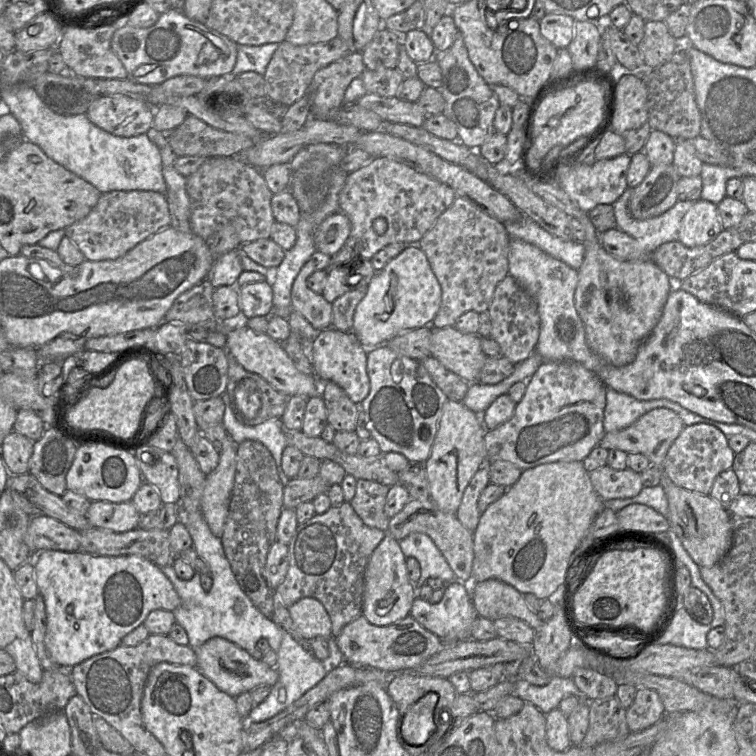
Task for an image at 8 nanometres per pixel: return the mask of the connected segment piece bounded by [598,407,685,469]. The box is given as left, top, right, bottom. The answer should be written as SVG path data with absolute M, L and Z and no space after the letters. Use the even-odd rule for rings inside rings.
M664 407L655 408L639 417L630 426L616 432L605 433L598 445L607 450L619 449L626 453L641 453L651 464L662 469L670 446L684 427L682 419L673 410Z

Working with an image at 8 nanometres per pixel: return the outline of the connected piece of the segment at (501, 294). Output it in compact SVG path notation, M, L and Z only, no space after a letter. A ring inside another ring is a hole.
M511 275L498 283L487 311L491 321L490 337L500 346L503 357L515 365L535 351L540 331L537 303Z

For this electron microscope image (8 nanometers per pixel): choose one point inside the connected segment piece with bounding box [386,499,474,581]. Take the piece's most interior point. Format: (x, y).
(455, 542)

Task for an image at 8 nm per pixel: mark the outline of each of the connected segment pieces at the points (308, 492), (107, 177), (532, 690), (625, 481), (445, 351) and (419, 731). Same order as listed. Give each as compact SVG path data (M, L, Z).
M318 475L310 479L289 479L283 486L283 508L295 509L300 503L327 493L330 486Z
M31 84L2 86L1 102L20 123L24 139L38 145L50 159L86 180L101 193L134 190L163 193L169 210L181 208L190 220L186 177L175 169L177 155L169 143L160 149L146 134L115 136L94 125L86 114L58 114L43 102Z
M551 677L543 686L536 686L522 679L513 679L513 694L525 703L537 707L542 713L547 714L559 706L560 701L569 695L575 695L580 700L587 700L570 677Z
M605 465L589 473L590 482L604 501L637 496L643 488L640 473L628 467L615 470Z
M454 326L432 328L430 338L431 356L468 384L477 382L479 373L487 358L482 351L480 339L481 337L478 334L463 333Z
M428 692L407 709L400 724L400 734L405 742L421 746L435 732L433 716L438 698L436 692Z

